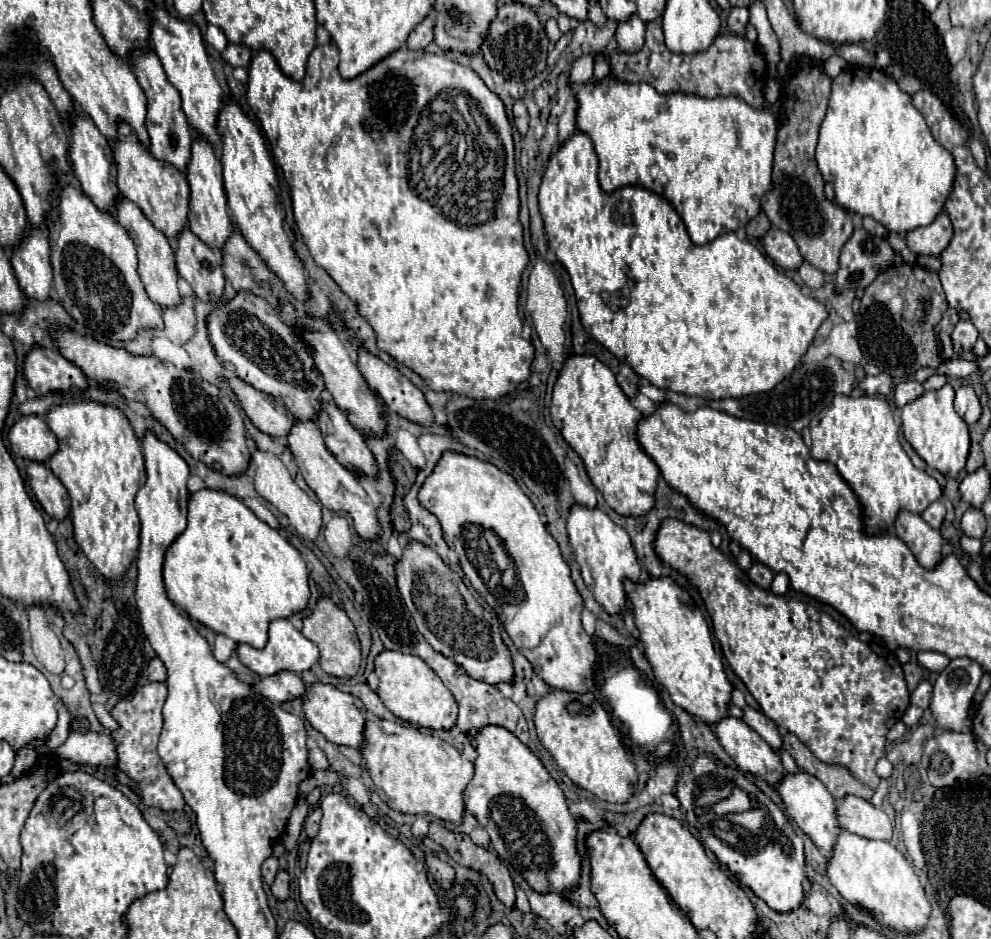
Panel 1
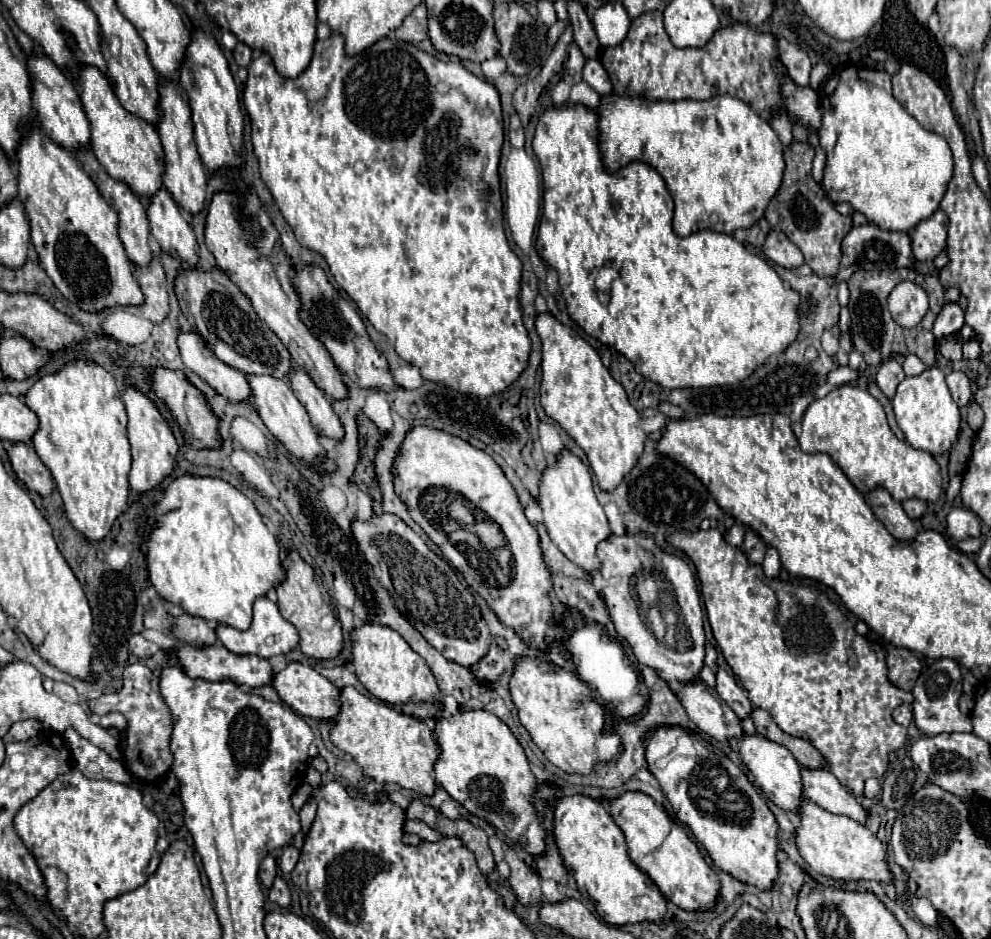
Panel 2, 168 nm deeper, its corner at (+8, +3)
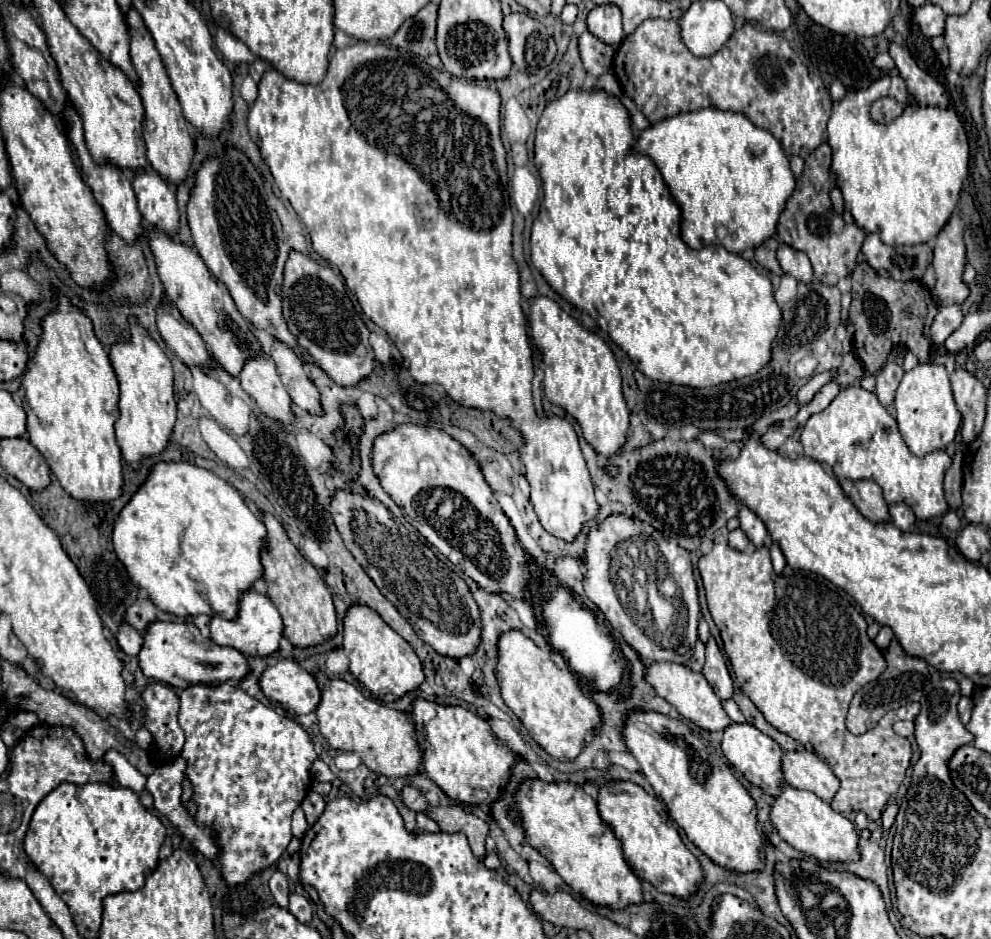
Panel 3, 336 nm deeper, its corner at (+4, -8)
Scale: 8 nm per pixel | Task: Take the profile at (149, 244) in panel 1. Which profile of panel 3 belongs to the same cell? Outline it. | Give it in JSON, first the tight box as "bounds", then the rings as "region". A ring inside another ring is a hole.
{"bounds":[65,106,143,244],"region":[[[73,106],[67,108],[65,112],[67,116],[67,128],[69,128],[69,140],[71,140],[71,146],[73,146],[73,152],[75,152],[75,162],[79,162],[79,168],[83,172],[83,178],[85,182],[89,184],[89,188],[93,190],[93,196],[95,200],[99,202],[99,206],[103,208],[105,212],[105,218],[107,218],[107,224],[111,230],[115,230],[117,236],[121,236],[127,244],[133,244],[141,232],[143,232],[143,226],[141,226],[141,214],[139,214],[139,208],[137,208],[137,198],[135,198],[135,192],[133,192],[133,176],[129,172],[123,172],[115,166],[99,166],[93,162],[89,150],[87,150],[87,144],[85,144],[85,136],[83,136],[83,126],[81,126],[81,118],[77,116],[77,112],[73,110]]]}

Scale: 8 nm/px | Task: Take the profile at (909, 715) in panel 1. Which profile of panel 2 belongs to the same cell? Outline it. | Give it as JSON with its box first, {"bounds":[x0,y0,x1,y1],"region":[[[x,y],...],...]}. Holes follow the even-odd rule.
{"bounds":[893,705,913,727],"region":[[[899,705],[899,707],[895,709],[895,713],[893,713],[893,719],[895,719],[899,725],[909,727],[909,723],[911,723],[911,719],[913,719],[913,709],[911,709],[911,705]]]}

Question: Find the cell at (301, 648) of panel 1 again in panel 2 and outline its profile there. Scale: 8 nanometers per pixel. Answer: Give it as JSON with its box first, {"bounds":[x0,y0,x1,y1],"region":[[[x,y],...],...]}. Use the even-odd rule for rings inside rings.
{"bounds":[215,597,299,659],"region":[[[259,597],[253,603],[253,621],[251,621],[249,629],[239,631],[239,629],[233,629],[229,625],[219,625],[215,629],[215,633],[217,633],[217,639],[231,653],[237,653],[237,655],[259,655],[263,659],[269,659],[269,657],[275,657],[275,655],[285,655],[285,653],[289,653],[291,649],[295,649],[299,645],[297,629],[289,621],[283,619],[283,615],[279,613],[277,605],[273,601],[269,601],[267,597]]]}

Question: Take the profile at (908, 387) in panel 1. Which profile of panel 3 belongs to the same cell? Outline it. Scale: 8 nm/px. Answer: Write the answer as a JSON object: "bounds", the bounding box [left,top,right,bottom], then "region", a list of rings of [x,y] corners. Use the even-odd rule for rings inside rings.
{"bounds":[875,362,903,406],"region":[[[895,362],[891,364],[885,364],[885,368],[877,374],[877,388],[875,388],[875,394],[879,398],[879,402],[883,406],[891,406],[893,404],[893,398],[895,398],[895,392],[897,392],[897,386],[903,378],[903,368]]]}

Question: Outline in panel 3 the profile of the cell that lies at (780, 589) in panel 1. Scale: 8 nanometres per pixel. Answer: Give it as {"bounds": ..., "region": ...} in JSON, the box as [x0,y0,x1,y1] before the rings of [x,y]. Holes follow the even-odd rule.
{"bounds":[771,542,785,574],"region":[[[773,542],[773,546],[771,546],[771,560],[773,560],[773,570],[775,570],[775,574],[781,574],[783,568],[785,568],[785,556],[783,556],[781,548],[779,548],[775,542]]]}

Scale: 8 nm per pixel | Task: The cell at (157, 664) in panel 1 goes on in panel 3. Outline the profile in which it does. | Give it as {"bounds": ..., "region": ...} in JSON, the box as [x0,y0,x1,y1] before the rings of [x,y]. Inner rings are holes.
{"bounds":[117,624,143,656],"region":[[[121,624],[119,626],[119,634],[117,634],[117,642],[121,646],[121,650],[127,656],[137,656],[143,648],[143,636],[129,624]]]}

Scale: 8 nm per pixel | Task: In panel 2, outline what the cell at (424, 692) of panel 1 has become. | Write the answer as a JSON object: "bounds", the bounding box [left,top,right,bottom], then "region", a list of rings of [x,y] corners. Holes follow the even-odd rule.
{"bounds":[351,623,439,705],"region":[[[363,623],[361,627],[355,627],[351,631],[351,641],[353,641],[355,675],[373,697],[389,705],[397,705],[409,701],[413,703],[433,701],[439,695],[439,687],[435,683],[431,669],[397,631],[385,625]]]}

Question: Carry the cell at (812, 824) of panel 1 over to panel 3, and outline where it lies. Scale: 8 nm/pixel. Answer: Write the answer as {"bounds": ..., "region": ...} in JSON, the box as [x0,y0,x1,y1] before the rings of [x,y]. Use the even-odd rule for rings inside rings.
{"bounds":[721,724,785,798],"region":[[[731,724],[723,732],[723,742],[721,742],[725,758],[731,762],[731,766],[741,772],[753,786],[759,786],[765,794],[771,798],[781,796],[785,788],[785,776],[783,776],[783,766],[781,766],[781,756],[783,750],[775,740],[753,728],[751,724]]]}

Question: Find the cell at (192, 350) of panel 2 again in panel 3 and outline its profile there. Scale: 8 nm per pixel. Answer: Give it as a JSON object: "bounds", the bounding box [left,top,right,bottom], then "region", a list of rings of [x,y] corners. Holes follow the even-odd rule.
{"bounds":[157,300,213,370],"region":[[[163,300],[163,306],[157,310],[157,328],[171,352],[175,352],[185,366],[211,370],[213,356],[209,354],[203,338],[199,332],[181,318],[179,310],[169,302]]]}

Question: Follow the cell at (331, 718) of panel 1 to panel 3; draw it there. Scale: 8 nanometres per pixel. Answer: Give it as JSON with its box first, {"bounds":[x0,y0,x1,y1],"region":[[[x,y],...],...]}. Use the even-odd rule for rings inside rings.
{"bounds":[259,658,321,716],"region":[[[289,658],[269,666],[259,684],[271,702],[277,702],[293,716],[315,712],[321,702],[321,690],[315,678]]]}

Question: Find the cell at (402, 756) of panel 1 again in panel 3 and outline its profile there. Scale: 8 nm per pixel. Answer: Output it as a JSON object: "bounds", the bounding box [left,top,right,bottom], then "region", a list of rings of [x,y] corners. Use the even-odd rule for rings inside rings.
{"bounds":[315,674,423,778],"region":[[[317,674],[315,678],[321,690],[321,704],[315,714],[319,718],[319,730],[331,748],[355,752],[371,772],[387,778],[407,778],[419,774],[423,750],[413,716],[397,712],[373,698],[365,698],[361,690],[345,680],[329,680],[323,674]]]}

